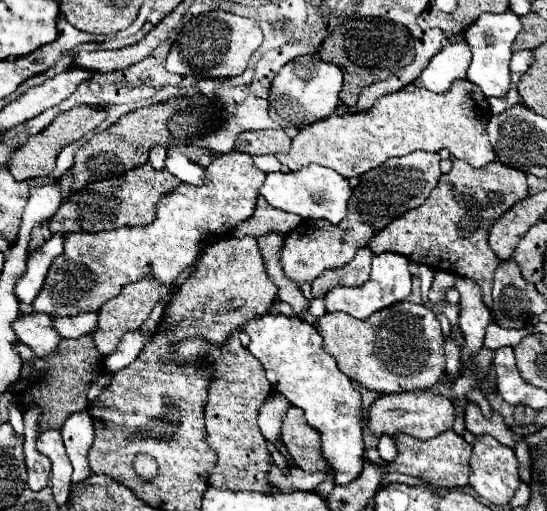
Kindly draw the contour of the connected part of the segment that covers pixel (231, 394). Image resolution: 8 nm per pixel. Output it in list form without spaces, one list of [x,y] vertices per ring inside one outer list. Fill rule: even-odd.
[[[234,334],[222,348],[216,348],[200,338],[188,338],[176,344],[174,356],[176,362],[196,362],[196,358],[210,358],[216,368],[216,378],[210,384],[206,402],[206,432],[208,444],[218,452],[218,460],[216,468],[208,476],[208,484],[216,488],[224,486],[230,490],[256,490],[270,494],[272,486],[268,482],[268,468],[272,458],[256,422],[258,406],[270,392],[270,384],[260,360],[256,360],[248,348],[242,346],[238,334]]]

